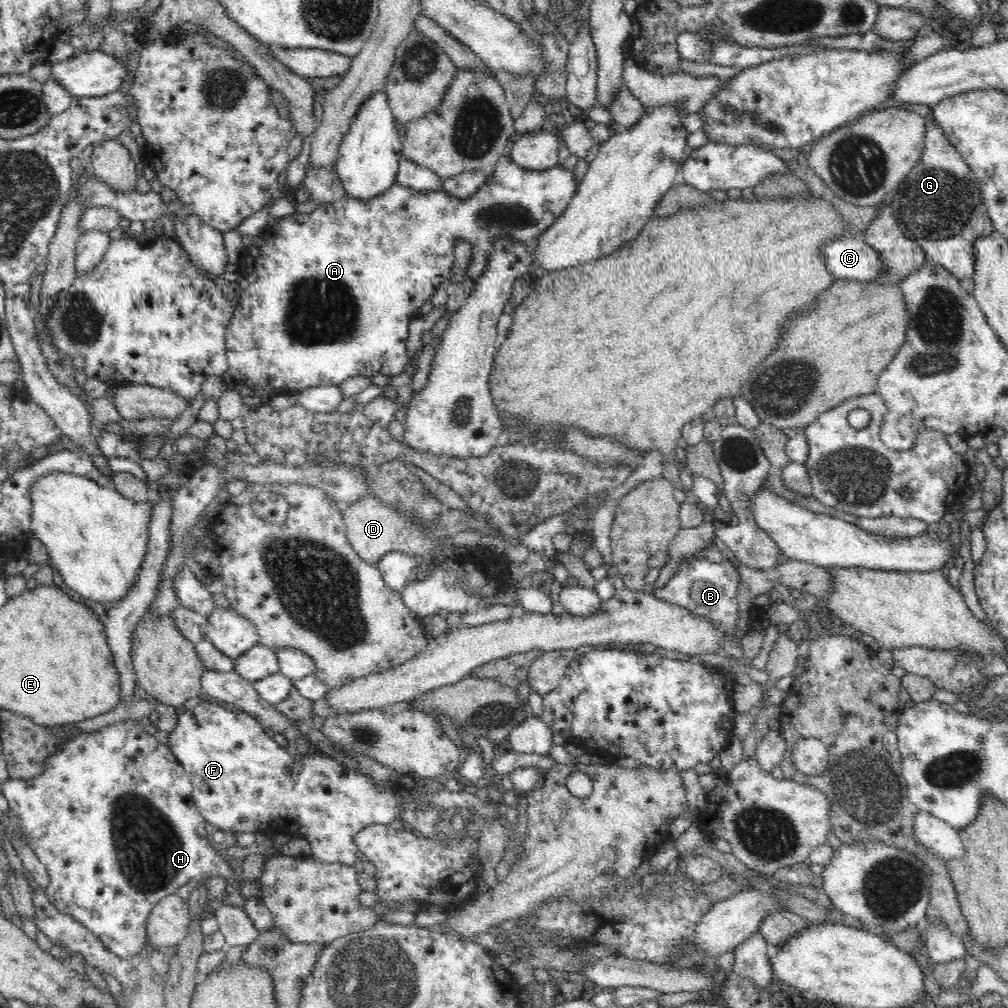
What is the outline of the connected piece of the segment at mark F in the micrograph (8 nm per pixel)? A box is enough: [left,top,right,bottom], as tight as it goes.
[168,700,405,866]

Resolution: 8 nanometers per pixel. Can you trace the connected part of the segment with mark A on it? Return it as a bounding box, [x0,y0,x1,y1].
[223,154,578,408]

